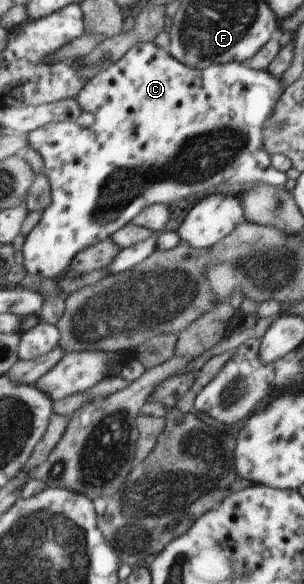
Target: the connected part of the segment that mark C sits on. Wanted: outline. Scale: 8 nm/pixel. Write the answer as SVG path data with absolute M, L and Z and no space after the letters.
M138 42L130 46L122 57L100 72L96 72L91 78L86 79L83 89L74 99L79 103L82 111L90 112L94 116L94 123L87 128L81 128L73 122L60 122L43 125L41 128L27 133L27 145L32 147L42 158L41 173L46 176L49 183L50 203L41 211L38 223L24 234L21 247L21 265L28 275L38 278L56 279L59 275L68 273L68 267L78 252L106 238L110 238L116 231L132 221L139 211L150 204L162 204L169 206L174 201L186 199L190 195L203 198L223 189L241 188L250 183L268 184L283 187L287 180L284 173L272 167L269 155L263 150L263 125L271 116L280 94L281 83L278 78L273 78L266 70L253 70L245 63L228 62L223 64L210 64L207 68L197 70L190 69L173 58L166 50L161 50L152 42Z

